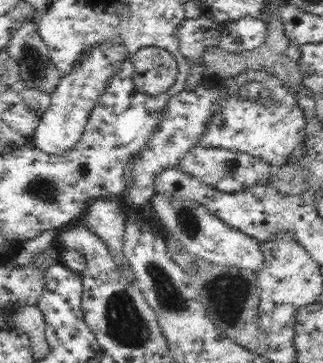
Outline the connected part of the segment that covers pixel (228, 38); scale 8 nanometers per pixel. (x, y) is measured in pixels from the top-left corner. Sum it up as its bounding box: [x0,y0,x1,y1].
[219,16,266,52]

